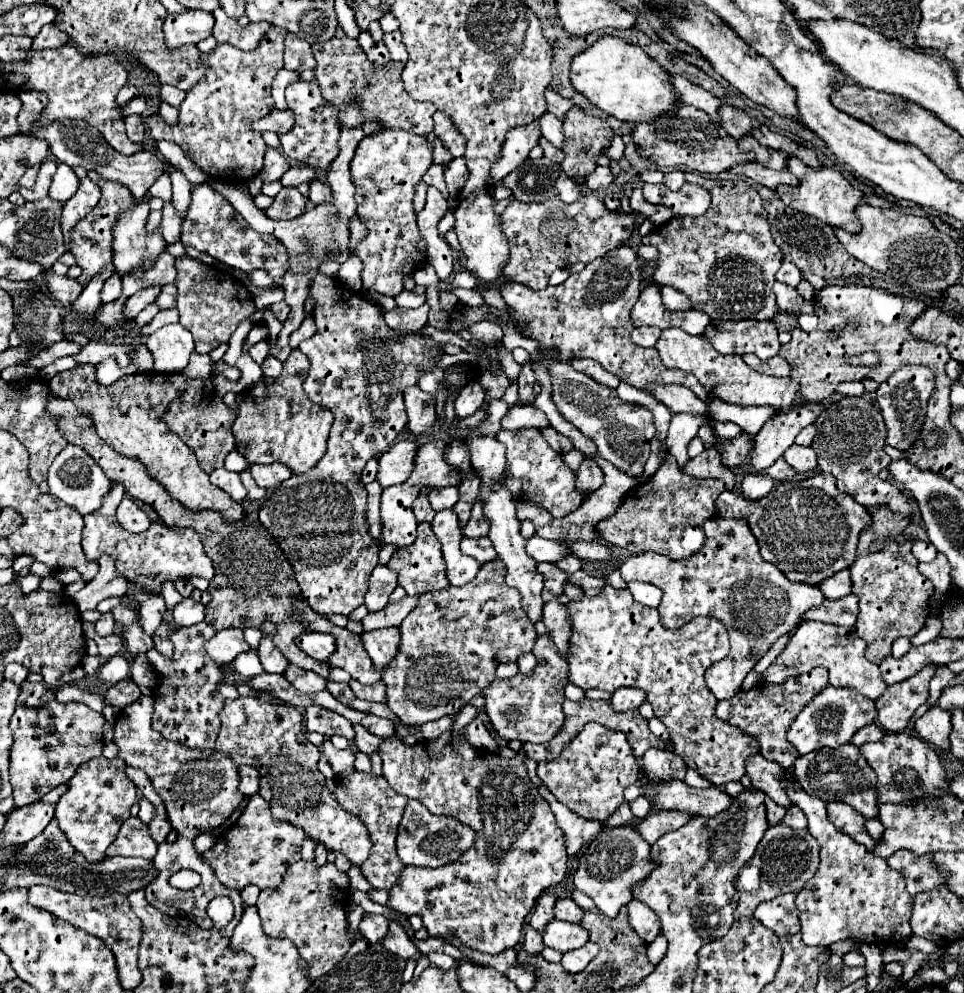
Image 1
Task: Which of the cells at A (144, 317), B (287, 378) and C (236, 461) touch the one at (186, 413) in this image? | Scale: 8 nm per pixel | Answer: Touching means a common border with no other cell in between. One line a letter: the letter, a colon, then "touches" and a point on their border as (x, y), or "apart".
A: apart
B: touches (231, 431)
C: touches (227, 455)

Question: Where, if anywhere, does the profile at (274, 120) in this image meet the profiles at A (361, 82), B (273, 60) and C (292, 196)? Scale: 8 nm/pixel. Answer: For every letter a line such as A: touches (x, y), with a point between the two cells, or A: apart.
A: apart
B: touches (258, 119)
C: apart

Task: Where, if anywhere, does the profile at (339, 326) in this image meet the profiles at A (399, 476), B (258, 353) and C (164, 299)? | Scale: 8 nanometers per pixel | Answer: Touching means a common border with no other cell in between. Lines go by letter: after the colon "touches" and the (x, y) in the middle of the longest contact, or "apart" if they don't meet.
A: touches (389, 446)
B: apart
C: apart

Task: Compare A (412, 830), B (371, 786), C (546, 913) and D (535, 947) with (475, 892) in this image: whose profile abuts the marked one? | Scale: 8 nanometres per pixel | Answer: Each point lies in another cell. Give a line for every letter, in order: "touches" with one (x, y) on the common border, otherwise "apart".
A: touches (451, 817)
B: touches (393, 788)
C: touches (535, 902)
D: touches (523, 933)

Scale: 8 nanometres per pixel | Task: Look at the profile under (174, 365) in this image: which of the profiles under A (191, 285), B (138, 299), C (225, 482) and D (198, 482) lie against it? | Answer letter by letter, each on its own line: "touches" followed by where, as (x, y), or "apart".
A: touches (190, 332)
B: apart
C: apart
D: touches (166, 373)

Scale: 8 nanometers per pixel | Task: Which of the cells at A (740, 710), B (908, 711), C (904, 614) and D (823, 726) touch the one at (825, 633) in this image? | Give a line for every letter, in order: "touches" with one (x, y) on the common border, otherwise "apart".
A: touches (800, 673)
B: touches (882, 693)
C: touches (865, 648)
D: touches (854, 690)

